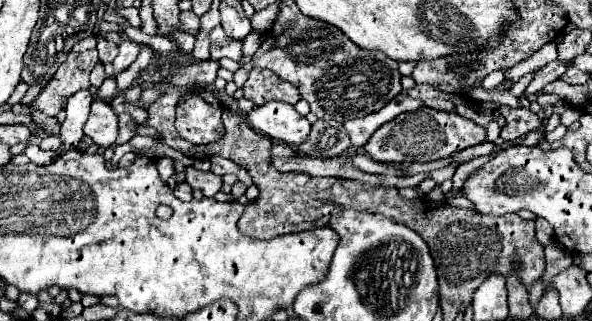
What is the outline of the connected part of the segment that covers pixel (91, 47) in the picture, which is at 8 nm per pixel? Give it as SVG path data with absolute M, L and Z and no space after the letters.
M94 36L84 38L70 50L66 62L58 68L54 78L48 82L48 86L44 88L40 98L36 98L36 102L32 102L32 106L40 106L40 110L44 110L44 114L56 116L60 112L62 104L72 94L76 94L78 90L90 88L90 72L96 62L98 62L96 38Z

